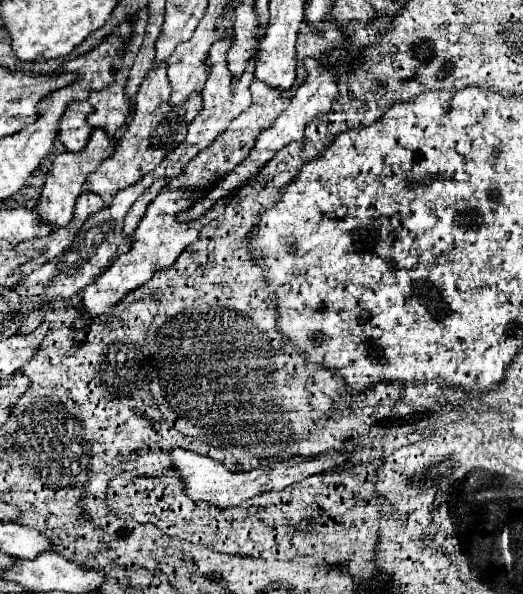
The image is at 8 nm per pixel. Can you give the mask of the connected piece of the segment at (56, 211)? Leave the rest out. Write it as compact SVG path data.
M94 129L90 139L88 139L88 145L78 151L78 153L62 153L62 155L56 155L50 171L46 175L46 183L44 183L44 189L36 201L36 211L40 213L40 219L46 223L46 225L54 225L54 227L66 227L70 221L72 221L72 211L74 211L74 203L76 203L76 197L84 191L84 181L88 179L88 175L92 171L96 171L96 167L106 159L110 157L114 151L114 141L112 137L108 137L102 129Z

